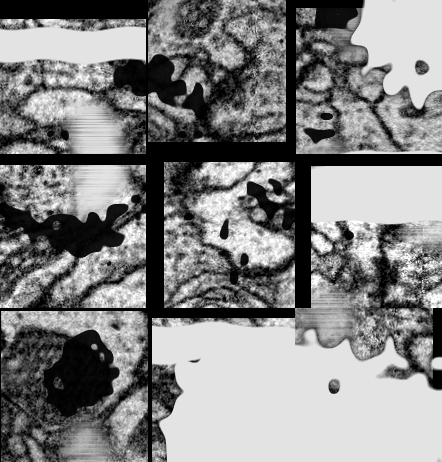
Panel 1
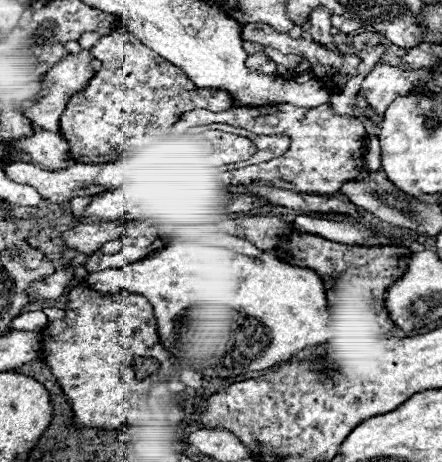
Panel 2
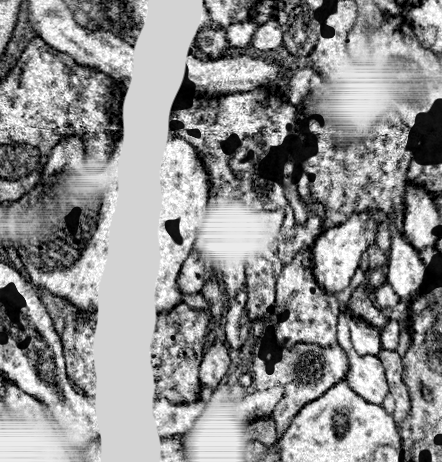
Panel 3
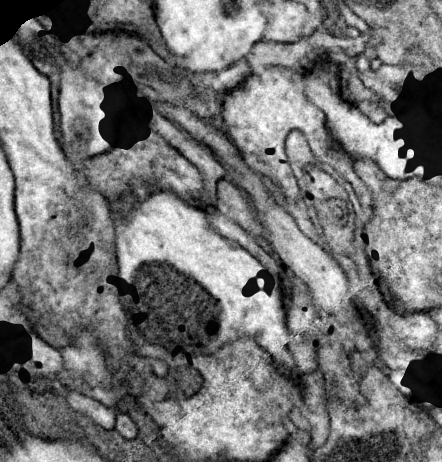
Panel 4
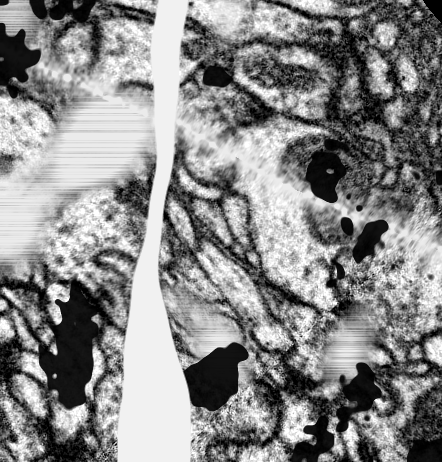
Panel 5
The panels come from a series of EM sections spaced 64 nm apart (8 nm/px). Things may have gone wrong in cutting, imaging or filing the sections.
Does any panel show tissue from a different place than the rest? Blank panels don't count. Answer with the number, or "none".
none

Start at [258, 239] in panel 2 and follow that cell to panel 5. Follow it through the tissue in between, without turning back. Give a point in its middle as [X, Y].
[209, 213]

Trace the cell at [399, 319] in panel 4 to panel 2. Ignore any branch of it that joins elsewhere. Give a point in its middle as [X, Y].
[44, 146]

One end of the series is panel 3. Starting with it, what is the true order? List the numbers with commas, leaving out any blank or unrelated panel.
3, 1, 5, 4, 2

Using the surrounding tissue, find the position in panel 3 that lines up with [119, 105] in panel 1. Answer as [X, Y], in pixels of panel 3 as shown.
[233, 288]

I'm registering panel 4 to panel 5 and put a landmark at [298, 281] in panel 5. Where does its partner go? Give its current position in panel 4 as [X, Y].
[267, 303]

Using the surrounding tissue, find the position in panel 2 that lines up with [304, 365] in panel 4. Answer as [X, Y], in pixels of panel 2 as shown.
[94, 267]

